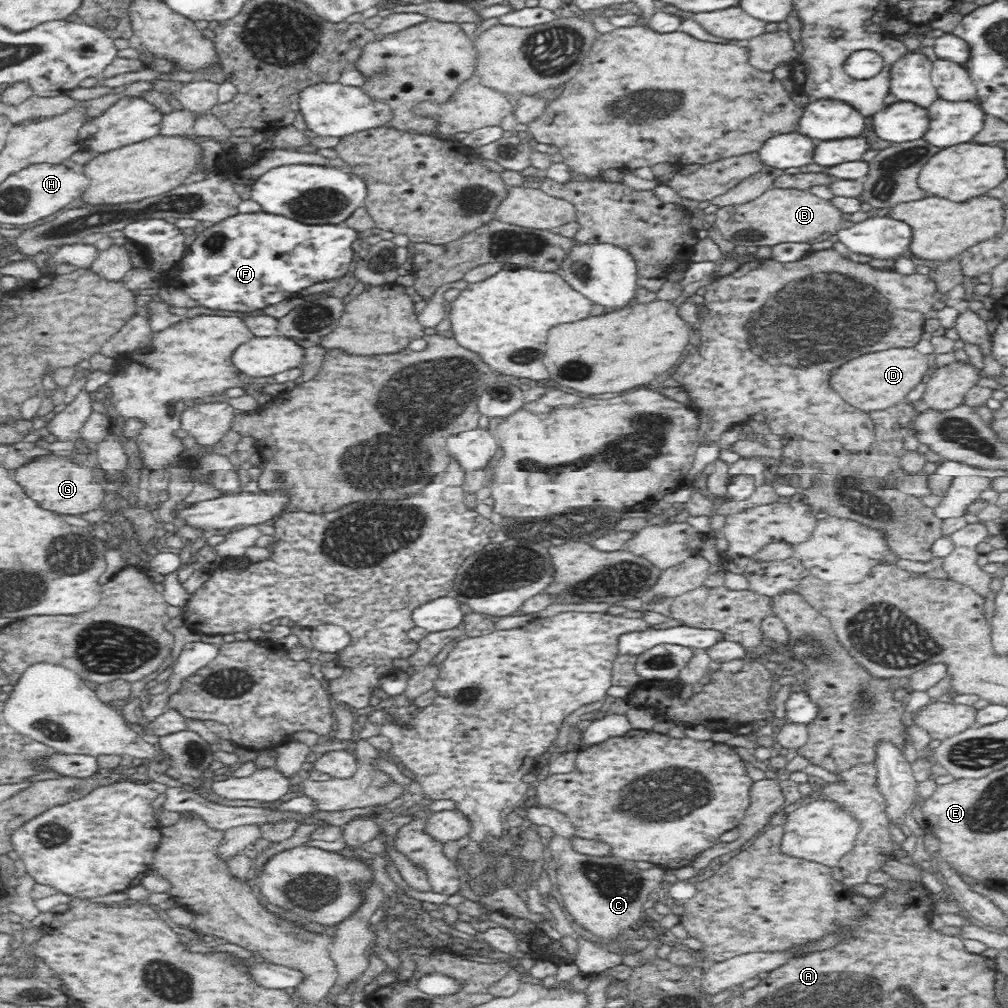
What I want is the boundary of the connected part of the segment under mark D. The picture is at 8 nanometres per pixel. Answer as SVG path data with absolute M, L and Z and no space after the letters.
M914 347L881 349L858 356L836 368L830 376L830 386L848 404L870 412L890 408L909 398L914 386L921 386L929 372L928 358Z

